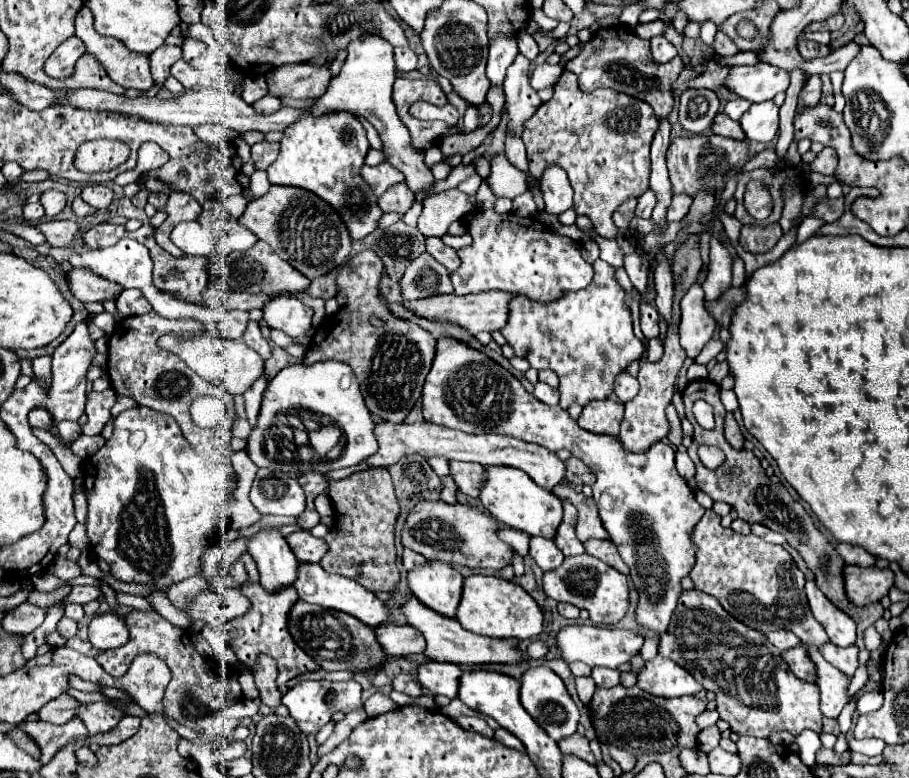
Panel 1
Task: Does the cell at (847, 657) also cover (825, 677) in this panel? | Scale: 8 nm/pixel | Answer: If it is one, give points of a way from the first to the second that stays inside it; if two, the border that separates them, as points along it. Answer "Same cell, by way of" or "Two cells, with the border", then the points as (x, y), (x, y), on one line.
Two cells, with the border (819, 647), (819, 653), (824, 657), (824, 660), (827, 660), (832, 666), (835, 666), (849, 677)

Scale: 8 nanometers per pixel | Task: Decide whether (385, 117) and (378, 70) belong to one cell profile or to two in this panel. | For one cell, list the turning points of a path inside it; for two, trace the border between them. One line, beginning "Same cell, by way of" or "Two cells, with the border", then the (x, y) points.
Same cell, by way of (378, 94)

